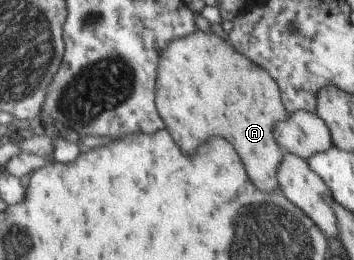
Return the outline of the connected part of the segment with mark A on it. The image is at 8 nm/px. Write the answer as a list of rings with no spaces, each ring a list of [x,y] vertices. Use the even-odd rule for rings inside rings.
[[[196,30],[186,38],[172,40],[160,56],[158,91],[155,96],[157,108],[160,116],[163,116],[166,129],[176,136],[176,142],[180,148],[184,148],[184,152],[188,152],[188,156],[196,154],[200,146],[212,140],[212,136],[224,136],[240,152],[250,180],[260,190],[274,192],[280,189],[278,172],[285,153],[276,140],[275,127],[282,120],[288,120],[290,113],[283,103],[281,88],[275,77],[228,41],[230,44],[211,30]]]

